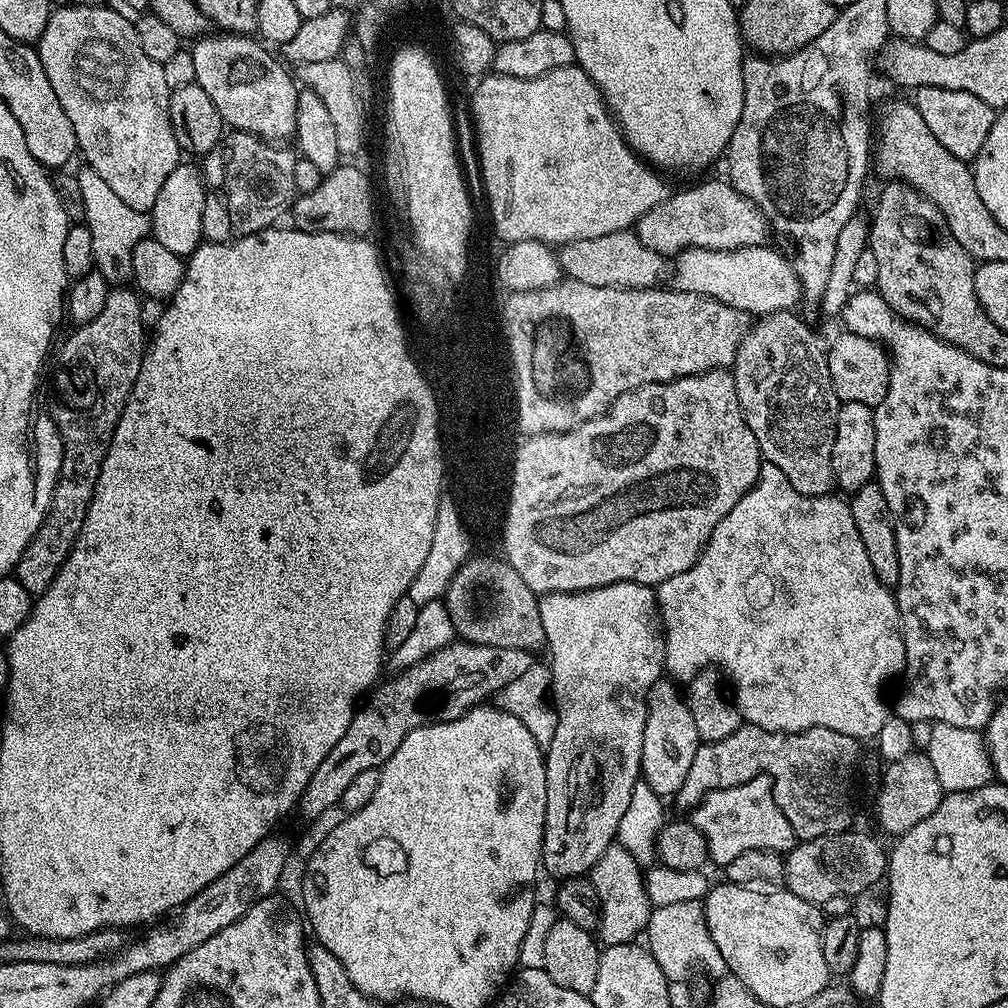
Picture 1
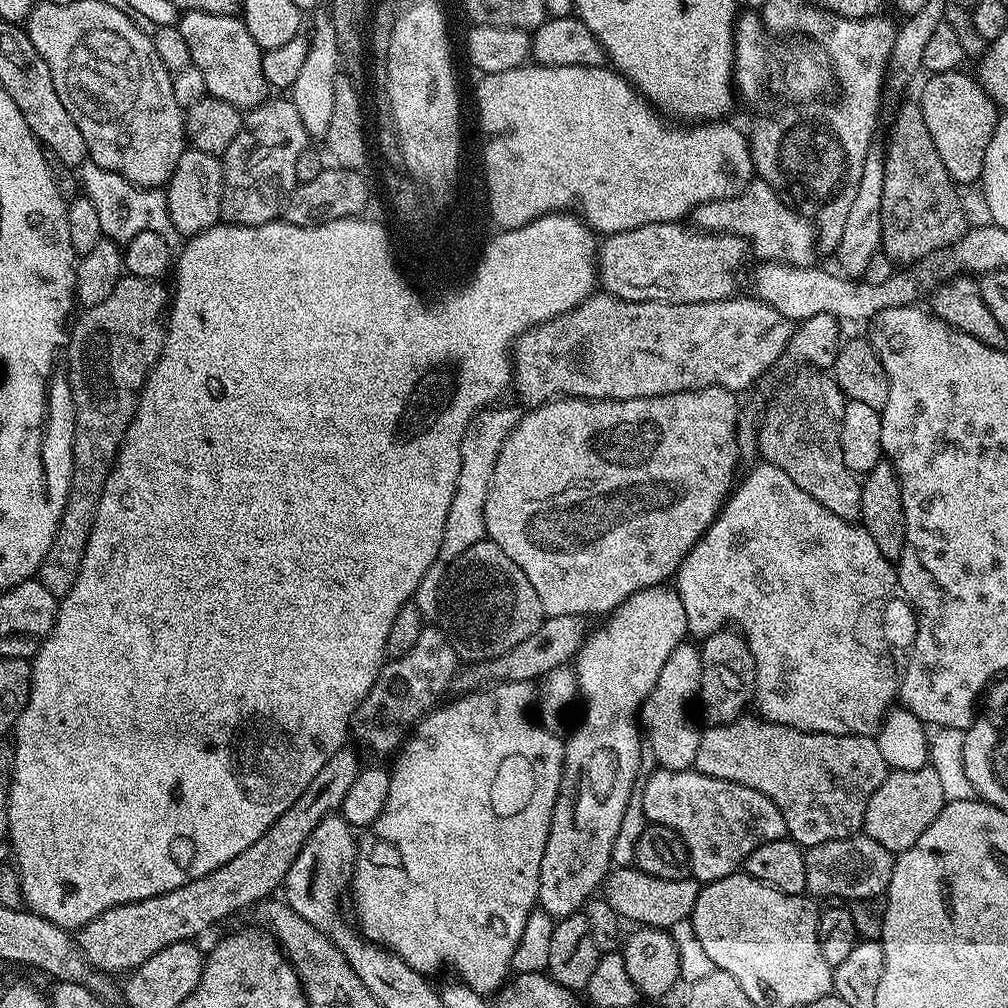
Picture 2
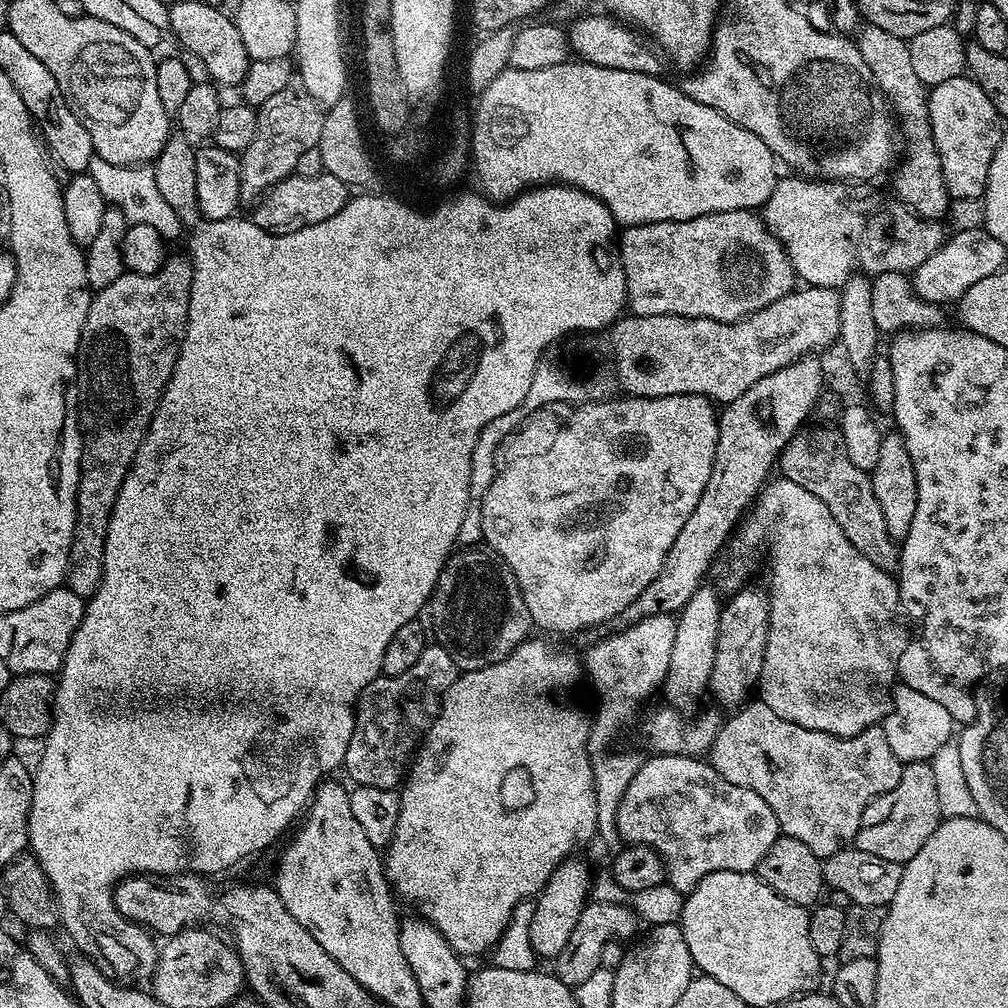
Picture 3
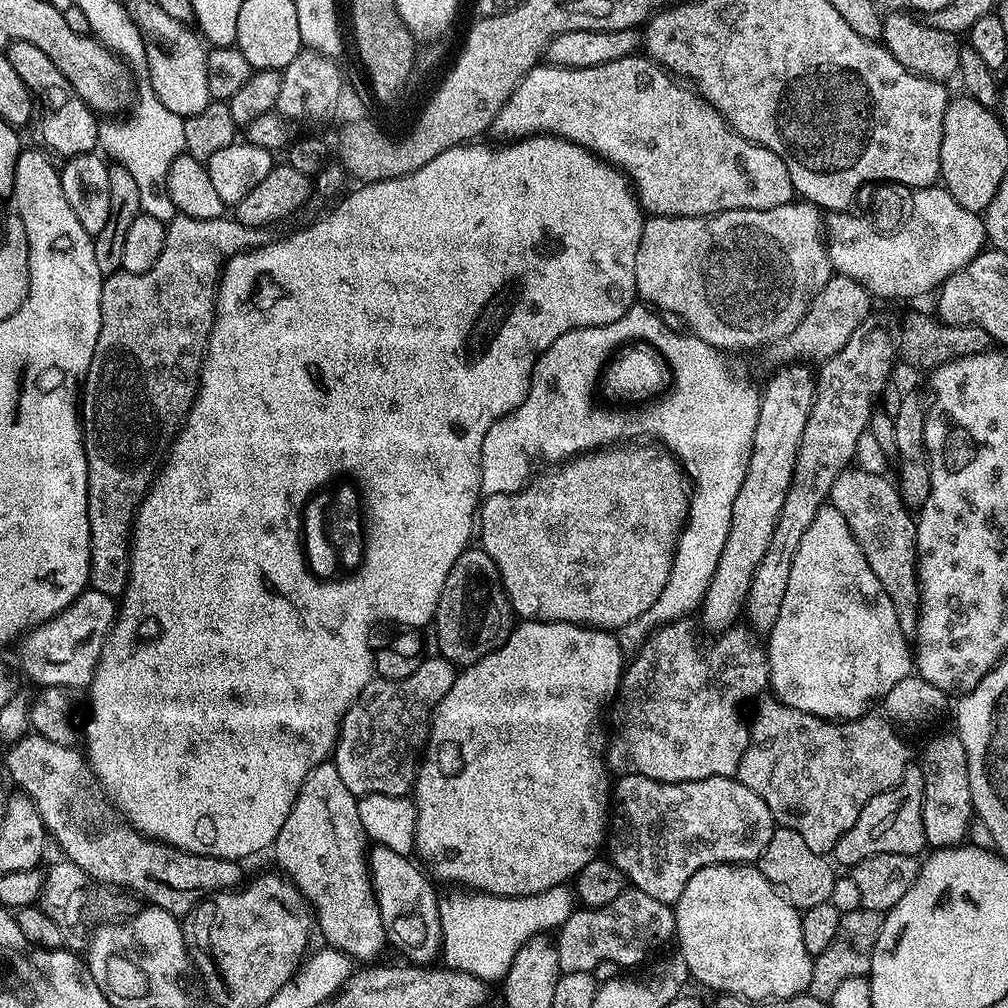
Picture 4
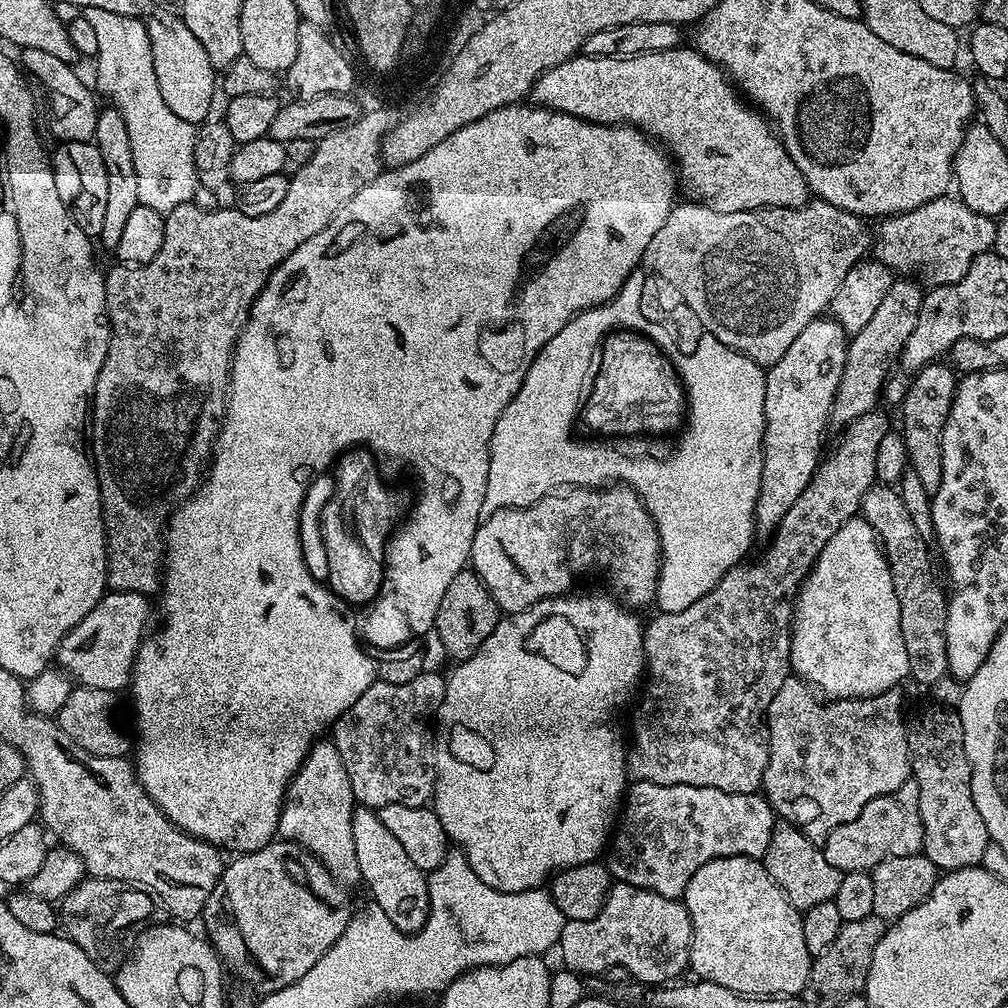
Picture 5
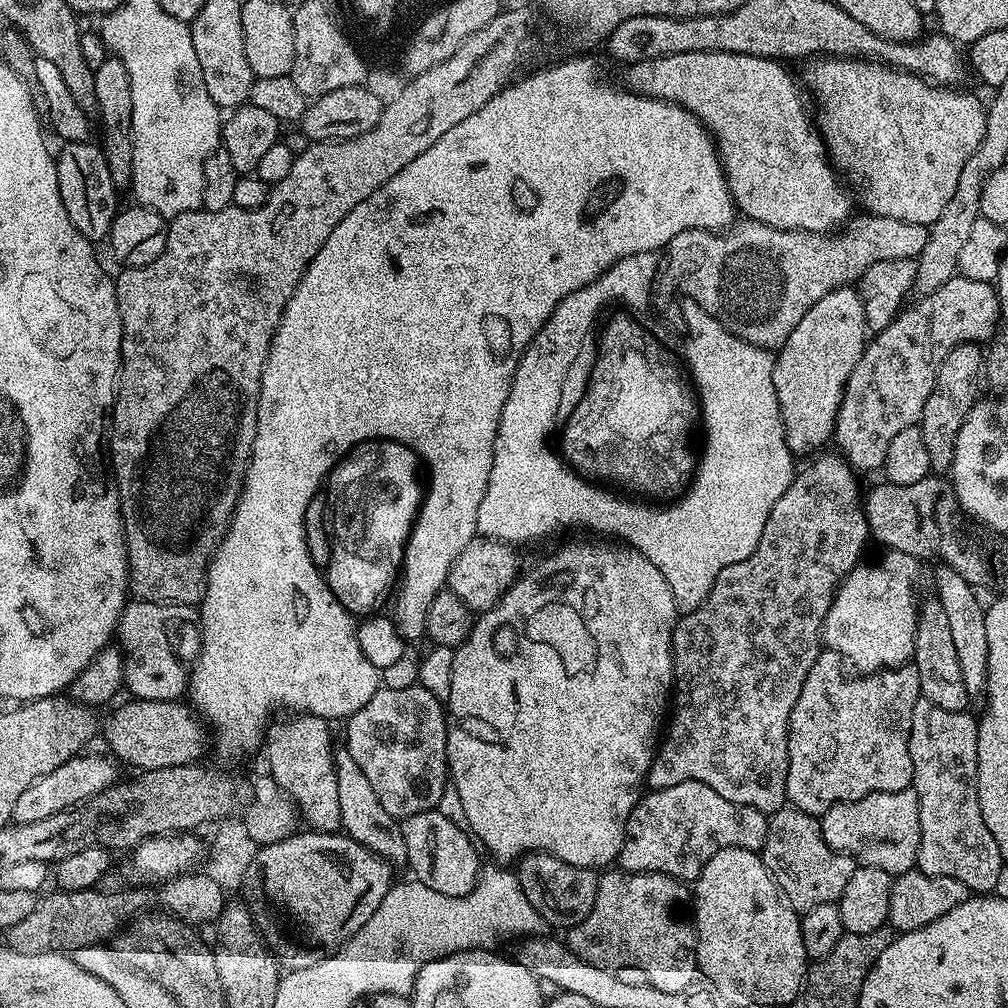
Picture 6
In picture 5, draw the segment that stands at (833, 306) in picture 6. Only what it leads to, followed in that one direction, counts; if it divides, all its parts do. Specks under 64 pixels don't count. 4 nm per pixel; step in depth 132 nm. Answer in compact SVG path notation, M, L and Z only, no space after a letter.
M811 320L806 330L794 338L790 350L767 369L762 482L756 503L757 533L776 531L782 518L786 518L786 510L798 502L798 494L806 490L821 462L820 443L824 440L824 427L829 427L832 403L846 366L848 341L849 337L837 320Z

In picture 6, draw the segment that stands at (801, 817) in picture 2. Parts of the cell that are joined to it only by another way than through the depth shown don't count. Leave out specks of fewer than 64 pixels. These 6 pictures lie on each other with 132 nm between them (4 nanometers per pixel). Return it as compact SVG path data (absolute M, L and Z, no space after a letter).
M821 651L814 666L810 666L810 674L806 674L806 682L802 682L802 694L794 702L788 723L786 800L791 807L817 818L835 804L849 804L875 792L897 792L912 787L910 722L914 718L914 702L922 699L915 663L852 676L847 676L843 667L839 652Z

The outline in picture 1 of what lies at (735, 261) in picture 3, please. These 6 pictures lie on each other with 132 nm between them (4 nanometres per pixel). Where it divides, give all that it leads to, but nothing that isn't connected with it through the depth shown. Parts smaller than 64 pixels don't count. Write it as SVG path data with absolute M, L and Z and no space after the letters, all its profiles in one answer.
M635 231L602 234L602 238L582 238L578 242L559 245L560 269L570 280L586 286L607 288L655 288L666 276L666 260L650 246L642 246Z

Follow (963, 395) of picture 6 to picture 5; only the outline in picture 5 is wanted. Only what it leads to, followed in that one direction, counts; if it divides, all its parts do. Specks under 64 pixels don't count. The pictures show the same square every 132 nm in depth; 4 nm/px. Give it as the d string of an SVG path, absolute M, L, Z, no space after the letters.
M929 362L924 365L920 372L911 377L908 383L908 390L898 405L901 424L899 427L902 429L902 435L906 442L909 465L914 470L914 474L918 474L918 479L922 482L923 489L926 490L926 494L930 497L936 493L938 486L942 486L942 430L950 412L957 383L957 373L947 363Z

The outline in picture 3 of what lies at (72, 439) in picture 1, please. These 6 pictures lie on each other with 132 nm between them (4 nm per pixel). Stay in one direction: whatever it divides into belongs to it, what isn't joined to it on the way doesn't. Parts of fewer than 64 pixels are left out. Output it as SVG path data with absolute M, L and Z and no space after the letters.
M183 255L165 259L164 265L149 276L134 276L125 270L110 286L99 289L90 302L86 322L82 326L80 350L76 362L78 385L78 423L82 433L80 445L80 477L76 491L76 525L72 549L68 555L66 586L82 597L93 596L100 585L104 569L106 530L118 490L132 465L138 446L148 432L160 395L176 365L180 340L188 321L192 261Z

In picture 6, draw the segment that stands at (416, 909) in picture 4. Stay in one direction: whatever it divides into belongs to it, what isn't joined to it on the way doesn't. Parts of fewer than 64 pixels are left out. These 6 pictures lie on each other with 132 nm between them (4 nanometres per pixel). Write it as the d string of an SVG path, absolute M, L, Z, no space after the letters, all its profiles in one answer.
M340 746L334 752L336 758L336 777L338 778L338 806L340 807L340 826L345 836L351 836L370 851L383 854L389 861L407 861L406 842L402 838L401 821L395 816L386 814L378 794L370 787L370 781L358 762L348 753L347 747Z

